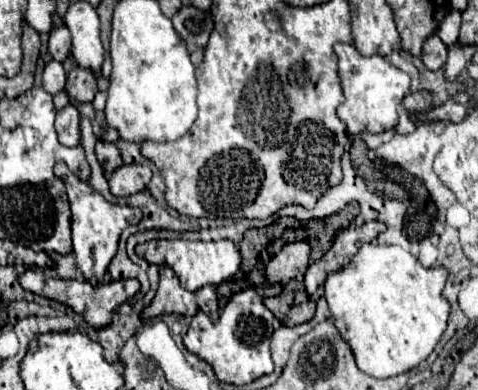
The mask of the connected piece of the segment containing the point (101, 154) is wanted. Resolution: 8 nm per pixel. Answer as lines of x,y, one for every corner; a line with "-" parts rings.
99,140
95,152
97,152
97,158
99,158
101,166
103,166
105,176
111,176
119,166
123,166
121,154
119,154
119,150
117,150
115,144
111,144
111,142
101,142
101,140

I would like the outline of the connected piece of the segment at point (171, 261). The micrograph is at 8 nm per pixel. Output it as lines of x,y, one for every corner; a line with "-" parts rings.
169,240
165,252
165,264
171,266
185,290
199,290
205,284
221,284
231,278
241,266
241,254
231,240
217,242
191,242
191,240

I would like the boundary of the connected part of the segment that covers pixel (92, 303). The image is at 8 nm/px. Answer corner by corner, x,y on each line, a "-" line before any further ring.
135,278
109,282
109,284
99,284
99,286
91,286
89,282
79,282
79,280
47,280
47,284
45,284
45,296
47,298
53,298
53,300
57,300
61,304
71,306
93,328
105,328
105,324
109,324
109,320
113,320
115,310
125,300
132,298
139,290
140,283

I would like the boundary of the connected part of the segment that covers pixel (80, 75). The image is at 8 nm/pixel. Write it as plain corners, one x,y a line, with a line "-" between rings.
73,68
71,74
67,74
67,86
65,92
73,96
77,102
93,102
95,94
99,92
97,88
97,74
87,68

